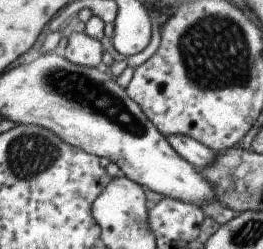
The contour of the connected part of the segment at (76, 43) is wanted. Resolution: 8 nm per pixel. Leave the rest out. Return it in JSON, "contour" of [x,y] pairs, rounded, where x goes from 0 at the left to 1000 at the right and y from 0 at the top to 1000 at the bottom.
{"contour":[[[312,129],[274,133],[251,169],[251,185],[224,201],[224,221],[251,229],[285,261],[316,269],[384,265],[392,197],[380,165],[365,161]]]}

